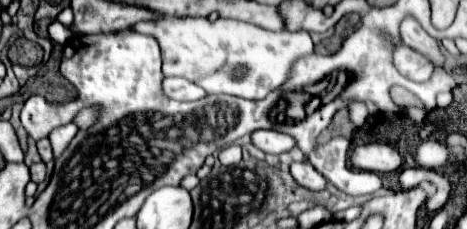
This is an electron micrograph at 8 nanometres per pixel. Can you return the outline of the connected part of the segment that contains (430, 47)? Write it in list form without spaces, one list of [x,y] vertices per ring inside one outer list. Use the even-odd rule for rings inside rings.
[[[404,17],[402,19],[400,37],[402,37],[402,43],[406,43],[414,51],[422,53],[424,57],[428,57],[436,67],[440,67],[444,63],[444,57],[440,53],[440,47],[436,43],[436,39],[432,39],[414,17]]]

